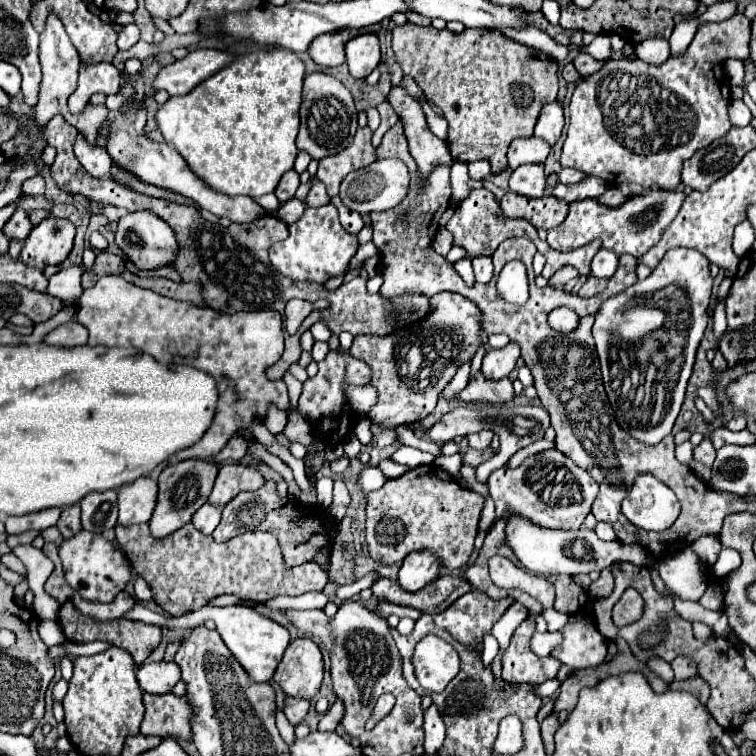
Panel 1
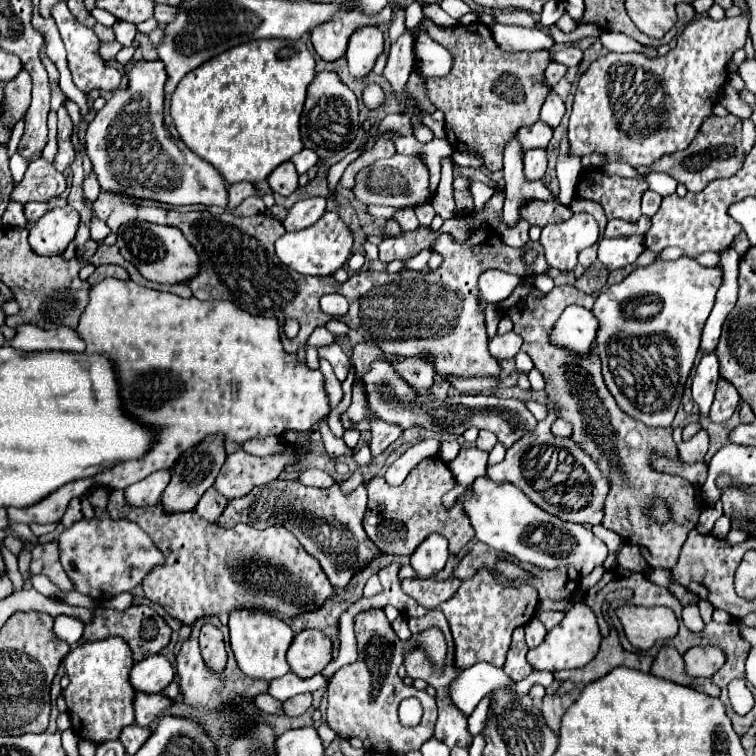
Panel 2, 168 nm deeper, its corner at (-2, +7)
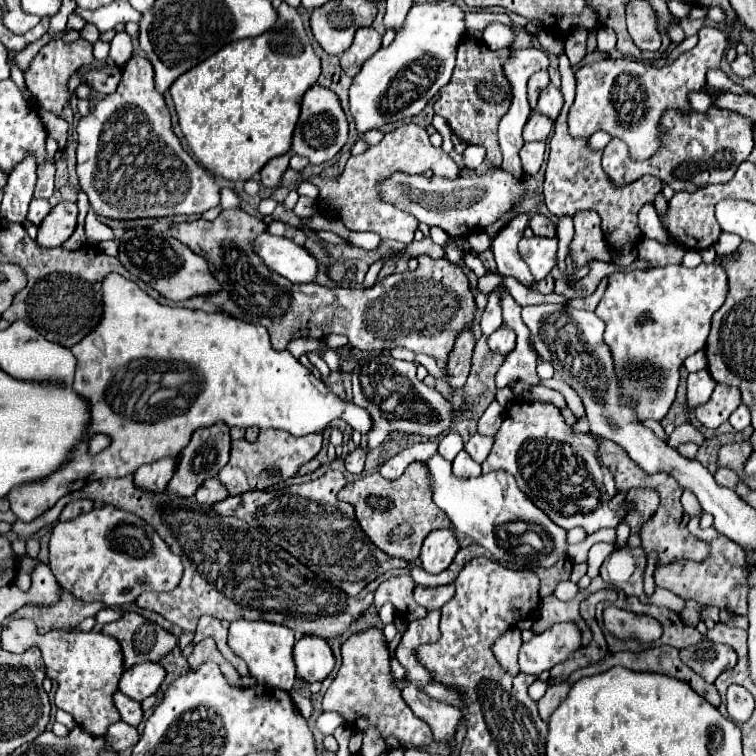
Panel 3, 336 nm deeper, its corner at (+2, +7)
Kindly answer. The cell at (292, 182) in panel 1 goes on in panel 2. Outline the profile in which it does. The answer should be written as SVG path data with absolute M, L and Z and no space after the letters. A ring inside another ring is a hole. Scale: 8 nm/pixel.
M286 161L286 163L278 165L268 175L268 183L270 183L270 187L272 187L274 193L292 195L298 189L298 173L294 169L294 163L292 161Z

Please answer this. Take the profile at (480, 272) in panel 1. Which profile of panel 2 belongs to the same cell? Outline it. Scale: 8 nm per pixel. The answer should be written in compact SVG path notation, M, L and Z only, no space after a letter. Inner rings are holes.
M484 271L484 275L480 277L480 295L486 303L502 303L512 295L518 283L518 275L510 275L504 271Z

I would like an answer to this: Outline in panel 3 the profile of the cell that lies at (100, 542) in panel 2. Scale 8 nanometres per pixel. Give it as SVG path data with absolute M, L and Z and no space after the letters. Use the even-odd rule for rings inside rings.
M104 505L92 509L90 513L82 513L80 517L56 523L50 537L50 569L58 581L58 585L70 591L76 599L82 601L102 601L108 607L134 603L142 591L170 591L178 585L182 577L182 561L174 555L168 545L160 539L160 535L144 523L140 517L116 509L114 505Z

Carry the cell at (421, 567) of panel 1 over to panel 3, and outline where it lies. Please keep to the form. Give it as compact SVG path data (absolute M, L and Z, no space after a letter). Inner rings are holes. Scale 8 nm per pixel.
M450 529L432 531L422 543L420 551L422 569L428 573L442 573L452 563L458 547L460 545Z

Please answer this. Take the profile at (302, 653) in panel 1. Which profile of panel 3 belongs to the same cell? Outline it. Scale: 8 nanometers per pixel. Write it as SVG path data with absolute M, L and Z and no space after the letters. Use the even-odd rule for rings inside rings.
M304 635L294 643L294 665L300 679L324 681L334 669L334 655L324 637Z

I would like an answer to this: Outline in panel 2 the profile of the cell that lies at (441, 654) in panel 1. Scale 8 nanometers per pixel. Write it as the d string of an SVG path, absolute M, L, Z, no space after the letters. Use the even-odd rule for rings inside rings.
M364 611L356 617L356 639L358 639L358 661L346 667L340 667L328 683L328 709L326 709L326 723L346 737L360 737L370 751L374 753L408 753L410 749L420 749L422 743L432 739L434 725L436 725L436 701L426 691L418 691L414 687L406 687L404 681L398 677L398 667L404 663L404 653L408 647L416 643L424 643L428 657L436 667L444 665L446 657L446 643L444 635L436 631L424 631L424 635L412 637L410 641L400 641L384 611ZM416 697L422 703L422 721L416 727L404 727L398 719L398 705L402 699Z

